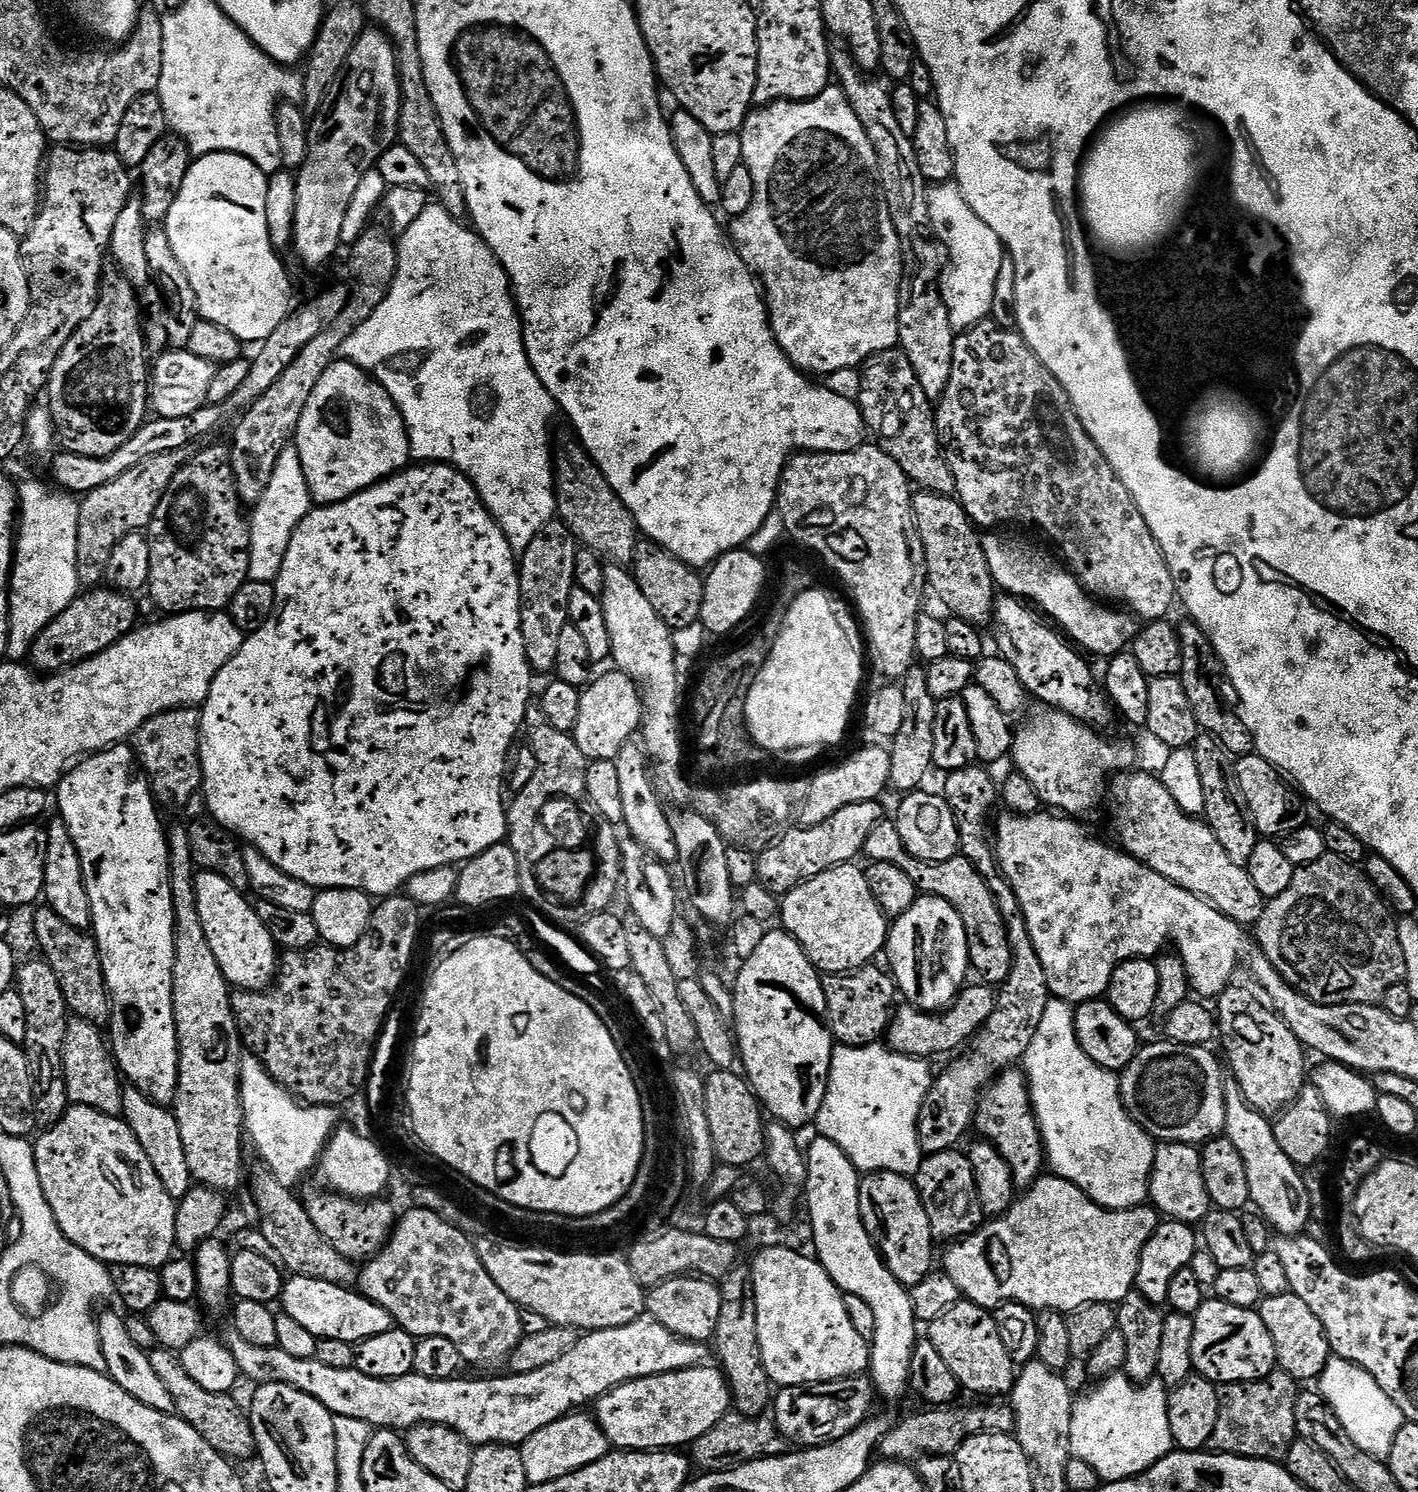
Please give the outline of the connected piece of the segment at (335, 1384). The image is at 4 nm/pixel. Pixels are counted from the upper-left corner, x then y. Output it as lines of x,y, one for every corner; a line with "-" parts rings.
647,1314
640,1315
626,1326
599,1328
597,1332
584,1332
562,1358
542,1370
530,1370
530,1374
503,1374
493,1380
464,1380
453,1378
422,1378
418,1375
402,1378
369,1378
355,1366
346,1370
334,1370
334,1366
322,1366
322,1362
294,1358
281,1348
250,1346
246,1338
229,1335
226,1343
240,1367
241,1377
253,1380
253,1385
281,1384
294,1386
302,1394
310,1394
333,1417
340,1420
358,1418
373,1430
391,1430
403,1433
419,1424
437,1424
453,1428
473,1446
481,1444
521,1445
542,1426
558,1422
558,1418
575,1413
583,1404
593,1402
631,1380
660,1376
664,1372
677,1372
687,1368
699,1368
710,1356
707,1343
679,1340
662,1322

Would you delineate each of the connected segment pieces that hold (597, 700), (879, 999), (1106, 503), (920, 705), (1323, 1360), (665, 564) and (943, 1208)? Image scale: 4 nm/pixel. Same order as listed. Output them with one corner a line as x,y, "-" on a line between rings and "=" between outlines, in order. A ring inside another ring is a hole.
611,670
605,676
597,675
580,693
578,720
574,735
578,750
589,762
594,760
615,760
622,745
629,743
632,736
641,731
644,718
644,702
635,680
622,671
=
870,963
857,972
841,972
823,977
826,1023
837,1045
845,1048
864,1048
867,1044
885,1039
888,1023
892,1021
892,1013
898,1004
898,989
891,975
883,967
876,967
875,963
=
989,318
983,324
976,324
968,331
957,335
954,342
950,382
946,382
946,390
940,395
934,408
936,433
940,435
940,446
944,450
945,458
948,459
950,470
954,474
956,496
960,505
980,530
996,530
999,529
996,528
999,524
1029,524
1032,528
1041,528
1060,547
1059,555
1062,557
1063,563
1068,571
1079,580
1085,592
1101,601
1123,606
1133,617
1139,618
1141,621
1151,622
1165,619
1169,615
1168,611
1171,610
1172,603
1175,605
1178,600
1176,583
1170,574
1170,566
1166,562
1154,534
1150,534
1150,526
1146,526
1146,518
1142,518
1130,490
1126,490
1126,486
1122,486
1118,474
1110,466
1110,462
1102,454
1102,450
1098,450
1094,438
1090,438
1090,434
1082,426
1078,414
1072,409
1072,403
1066,390
1058,382
1058,378
1054,378
1054,374
1050,374
1050,370
1046,370
1044,363
1033,354
1019,331
1007,332
1004,328
996,328
994,321
995,319
=
913,666
904,675
902,687
906,698
906,719
902,721
902,730
898,730
898,734
890,741
892,757
888,782
900,794
907,794
917,791
923,785
920,783
927,778
928,771
934,768
934,710
937,700
927,688
927,671
923,667
=
1288,1291
1286,1294
1266,1296
1261,1299
1258,1311
1262,1322
1266,1322
1266,1330
1270,1330
1270,1338
1274,1338
1274,1350
1276,1351
1276,1363
1279,1371
1290,1374
1297,1382
1304,1380
1319,1381
1330,1357
1333,1355
1332,1347
1328,1344
1326,1330
1314,1310
=
640,538
636,541
630,571
642,594
646,594
650,606
654,606
654,614
658,614
658,618
666,622
668,628
685,628
699,621
704,601
705,577
697,569
670,554
660,544
=
953,1150
924,1156
914,1177
922,1206
926,1206
926,1218
930,1218
933,1241
948,1240
955,1242
975,1232
986,1217
978,1202
978,1190
974,1182
974,1170
963,1151

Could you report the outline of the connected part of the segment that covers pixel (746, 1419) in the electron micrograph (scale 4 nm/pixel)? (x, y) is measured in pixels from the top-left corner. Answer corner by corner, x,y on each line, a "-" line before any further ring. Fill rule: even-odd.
732,1410
710,1430
706,1430
702,1438
698,1438
690,1445
690,1460
695,1467
696,1464
700,1467
701,1473
728,1472
731,1468
737,1468
746,1462
783,1456
789,1451
789,1448
789,1442
779,1432
772,1418
743,1416
741,1412

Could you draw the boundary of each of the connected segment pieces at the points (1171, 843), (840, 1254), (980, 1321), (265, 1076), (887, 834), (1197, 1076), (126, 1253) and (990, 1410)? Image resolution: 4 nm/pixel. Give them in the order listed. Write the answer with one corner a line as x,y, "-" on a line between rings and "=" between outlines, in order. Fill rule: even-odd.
1137,770
1129,771
1127,774
1120,774
1111,781
1110,784
1110,800
1112,796
1112,804
1116,807
1116,832
1120,835
1118,841
1119,847
1128,855
1133,856
1136,860
1141,860
1148,868
1153,868
1158,874
1162,874
1162,878
1166,878
1170,882
1174,882
1178,886
1182,886
1182,890
1193,892
1196,896
1203,896
1208,903
1218,909
1223,916
1229,916
1235,924
1241,926
1255,926
1262,918
1264,913
1264,905
1266,897
1258,894
1258,886
1254,886
1254,882
1250,879
1247,867
1243,864
1236,864
1230,859
1230,854
1226,854
1226,850
1222,850
1222,846
1218,842
1218,838
1214,838
1214,830
1210,830
1210,826
1203,819
1186,814
1182,810
1182,806
1178,806
1178,802
1174,802
1174,798
1170,798
1170,790
1166,790
1166,786
1160,781
1159,775
1148,772
1136,772
=
822,1135
815,1137
816,1141
806,1148
806,1163
808,1165
808,1180
804,1184
806,1200
808,1196
808,1220
812,1223
812,1244
816,1247
815,1259
830,1274
830,1278
836,1283
840,1291
862,1298
867,1302
874,1313
874,1338
870,1342
870,1379
875,1388
875,1395
882,1401
900,1400
904,1391
909,1391
908,1375
910,1374
910,1362
916,1349
918,1339
918,1321
912,1309
912,1298
907,1287
896,1280
894,1274
884,1265
884,1258
876,1243
870,1238
866,1226
862,1222
862,1210
860,1209
860,1181
861,1173
846,1158
846,1154
830,1138
=
961,1299
960,1303
946,1310
942,1318
934,1318
934,1322
927,1325
926,1338
934,1342
934,1350
938,1350
946,1366
950,1366
965,1393
977,1392
980,1398
1004,1398
1016,1385
1018,1366
1010,1354
1006,1354
995,1315
989,1309
=
251,1054
240,1058
240,1105
244,1110
247,1139
264,1159
261,1160
263,1167
271,1170
278,1182
289,1186
296,1186
311,1168
313,1171
317,1167
324,1145
341,1123
335,1107
305,1106
281,1084
276,1084
260,1060
=
883,818
878,822
878,826
874,826
874,830
870,832
870,838
866,838
863,855
865,857
869,856
867,859
873,864
898,866
898,870
902,870
910,877
910,882
914,882
917,893
926,896
937,896
946,902
950,902
950,906
954,906
954,910
958,910
958,918
962,918
962,926
966,926
968,963
971,971
975,975
977,972
980,975
977,977
989,986
999,986
1004,983
1004,980
1010,974
1012,966
1012,947
1008,941
1004,919
998,910
998,902
994,902
994,894
990,890
990,886
982,878
982,874
978,874
976,867
965,856
958,854
946,862
938,862
937,864
927,864
918,858
914,858
914,854
910,854
910,850
906,850
906,846
902,842
902,834
898,834
896,821
892,818
=
1171,1042
1163,1043
1145,1043
1137,1051
1136,1056
1120,1076
1120,1096
1124,1100
1125,1108
1131,1110
1136,1124
1142,1126
1153,1140
1169,1144
1203,1146
1223,1133
1226,1122
1226,1094
1224,1093
1226,1072
1222,1067
1221,1057
1217,1053
1216,1057
1211,1052
1213,1049
1208,1046
1199,1048
=
78,1104
69,1107
67,1114
52,1128
41,1131
39,1134
41,1135
40,1141
37,1139
34,1144
38,1162
38,1178
42,1178
42,1190
46,1193
46,1202
50,1202
50,1210
54,1210
54,1218
58,1218
58,1226
62,1230
62,1234
66,1234
66,1238
70,1242
74,1242
74,1246
86,1250
86,1254
90,1254
94,1259
109,1266
125,1264
126,1266
146,1266
159,1270
173,1259
178,1248
175,1240
177,1201
172,1200
170,1194
166,1194
162,1182
158,1182
158,1174
154,1174
154,1166
150,1166
150,1158
146,1158
146,1150
142,1150
138,1138
134,1138
130,1126
124,1123
120,1116
107,1116
98,1110
=
976,1402
973,1408
928,1406
905,1420
893,1423
882,1438
879,1455
888,1462
919,1462
924,1456
955,1457
956,1451
970,1438
982,1434
1009,1435
1015,1429
1016,1415
1004,1402

